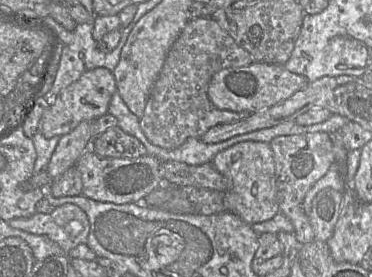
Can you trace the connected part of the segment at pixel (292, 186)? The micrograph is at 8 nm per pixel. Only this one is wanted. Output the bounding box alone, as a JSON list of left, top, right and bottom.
[269,132,334,244]

